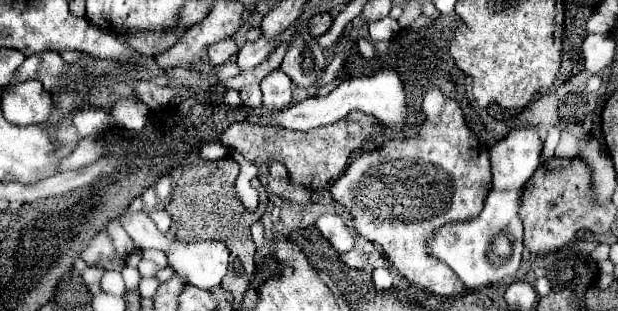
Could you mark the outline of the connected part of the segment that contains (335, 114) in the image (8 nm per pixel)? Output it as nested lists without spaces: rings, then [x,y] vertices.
[[[381,69],[379,73],[375,73],[375,77],[345,79],[327,97],[309,97],[297,105],[285,107],[283,111],[259,115],[259,125],[281,127],[281,129],[291,129],[291,131],[311,131],[315,127],[335,123],[347,117],[355,109],[377,117],[387,127],[401,127],[405,123],[405,91],[403,91],[403,83],[399,75],[393,69]]]

